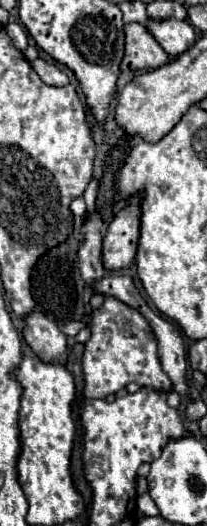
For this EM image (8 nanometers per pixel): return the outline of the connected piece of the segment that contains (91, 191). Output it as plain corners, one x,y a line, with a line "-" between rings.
93,177
91,179
91,183
87,185
87,189
85,189
85,195
83,195
83,199
85,199
86,203
86,212
84,214
83,219
89,215
89,211
93,211
93,207
95,207
95,197
97,197
97,187
99,187
99,181
97,181
97,177

